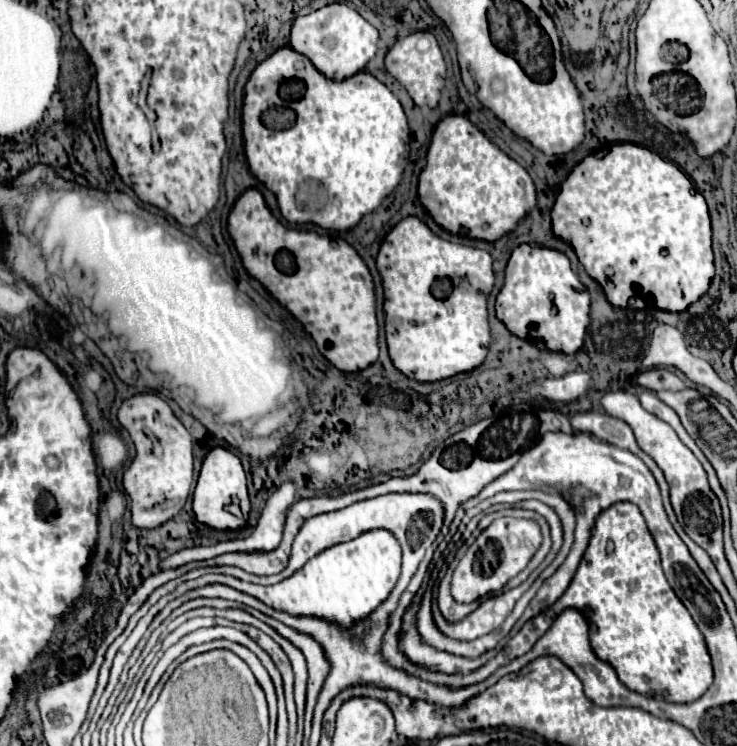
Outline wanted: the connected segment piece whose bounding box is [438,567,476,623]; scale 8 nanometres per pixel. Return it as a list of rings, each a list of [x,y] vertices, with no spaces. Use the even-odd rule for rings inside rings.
[[[454,567],[448,569],[446,577],[444,577],[442,583],[440,583],[440,589],[438,589],[438,609],[440,609],[442,617],[444,617],[448,623],[458,623],[458,621],[462,621],[462,617],[470,615],[470,613],[476,609],[476,605],[474,605],[474,603],[470,603],[470,605],[458,605],[458,603],[450,597],[450,589],[448,589],[448,587],[450,587],[450,579],[452,579],[452,571],[454,571]]]

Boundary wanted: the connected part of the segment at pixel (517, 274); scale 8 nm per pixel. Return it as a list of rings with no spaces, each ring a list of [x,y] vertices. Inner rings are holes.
[[[520,245],[512,251],[506,281],[496,299],[496,317],[520,339],[556,353],[576,353],[590,323],[590,295],[572,273],[564,253]]]

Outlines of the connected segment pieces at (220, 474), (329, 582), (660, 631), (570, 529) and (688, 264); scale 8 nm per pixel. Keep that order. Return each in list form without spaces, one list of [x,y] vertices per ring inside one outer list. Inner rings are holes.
[[[214,447],[206,453],[194,491],[196,519],[214,529],[238,529],[246,525],[250,513],[250,499],[246,491],[246,473],[240,459],[226,447]]]
[[[370,529],[366,533],[360,533],[354,541],[346,541],[342,545],[332,545],[330,549],[324,549],[322,553],[314,555],[302,569],[298,569],[298,573],[292,573],[288,579],[284,579],[276,585],[268,585],[268,587],[254,585],[248,581],[240,581],[232,575],[208,573],[198,579],[180,583],[172,593],[164,595],[156,605],[152,605],[150,611],[138,621],[138,625],[134,627],[130,637],[124,641],[120,651],[126,657],[132,655],[132,651],[134,651],[136,643],[142,639],[146,627],[168,601],[172,601],[174,597],[180,597],[188,589],[204,587],[210,583],[222,583],[222,585],[234,587],[242,593],[248,593],[248,595],[264,601],[266,605],[270,605],[274,609],[288,611],[290,615],[316,615],[316,617],[322,617],[328,621],[336,621],[342,627],[348,627],[356,619],[368,617],[388,597],[388,593],[392,591],[392,587],[396,585],[396,581],[400,577],[400,563],[402,563],[402,549],[400,549],[394,533],[390,533],[388,529]]]
[[[614,503],[596,517],[588,549],[558,605],[584,613],[594,653],[616,669],[628,689],[672,703],[690,703],[712,685],[706,641],[668,585],[654,539],[634,503]]]
[[[526,491],[526,499],[538,499],[552,507],[562,523],[564,541],[574,541],[574,507],[562,495],[548,495],[542,491]]]
[[[616,143],[606,155],[588,155],[578,163],[552,207],[552,231],[574,249],[586,273],[600,283],[614,307],[682,313],[708,291],[714,277],[712,231],[704,197],[686,173],[642,145]]]

